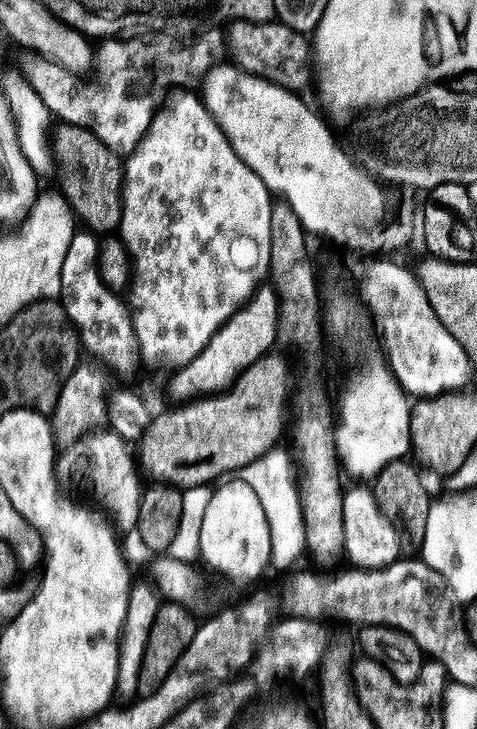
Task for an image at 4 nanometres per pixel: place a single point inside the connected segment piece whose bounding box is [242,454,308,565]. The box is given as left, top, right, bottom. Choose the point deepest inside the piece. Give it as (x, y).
(276, 483)

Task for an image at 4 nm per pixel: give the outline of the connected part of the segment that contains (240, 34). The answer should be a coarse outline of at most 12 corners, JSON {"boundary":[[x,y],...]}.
{"boundary":[[233,20],[237,68],[300,90],[310,68],[305,33]]}

